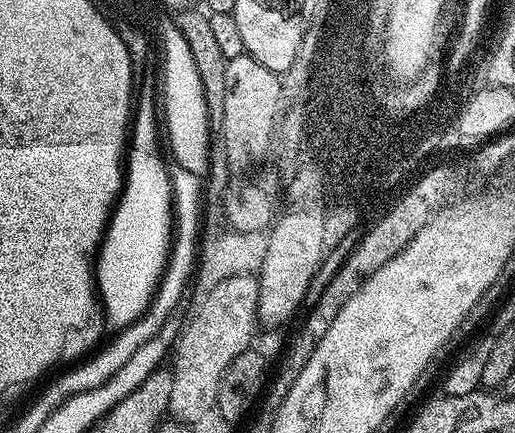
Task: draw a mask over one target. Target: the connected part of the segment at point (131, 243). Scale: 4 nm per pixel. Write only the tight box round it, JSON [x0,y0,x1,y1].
[90,94,173,340]

